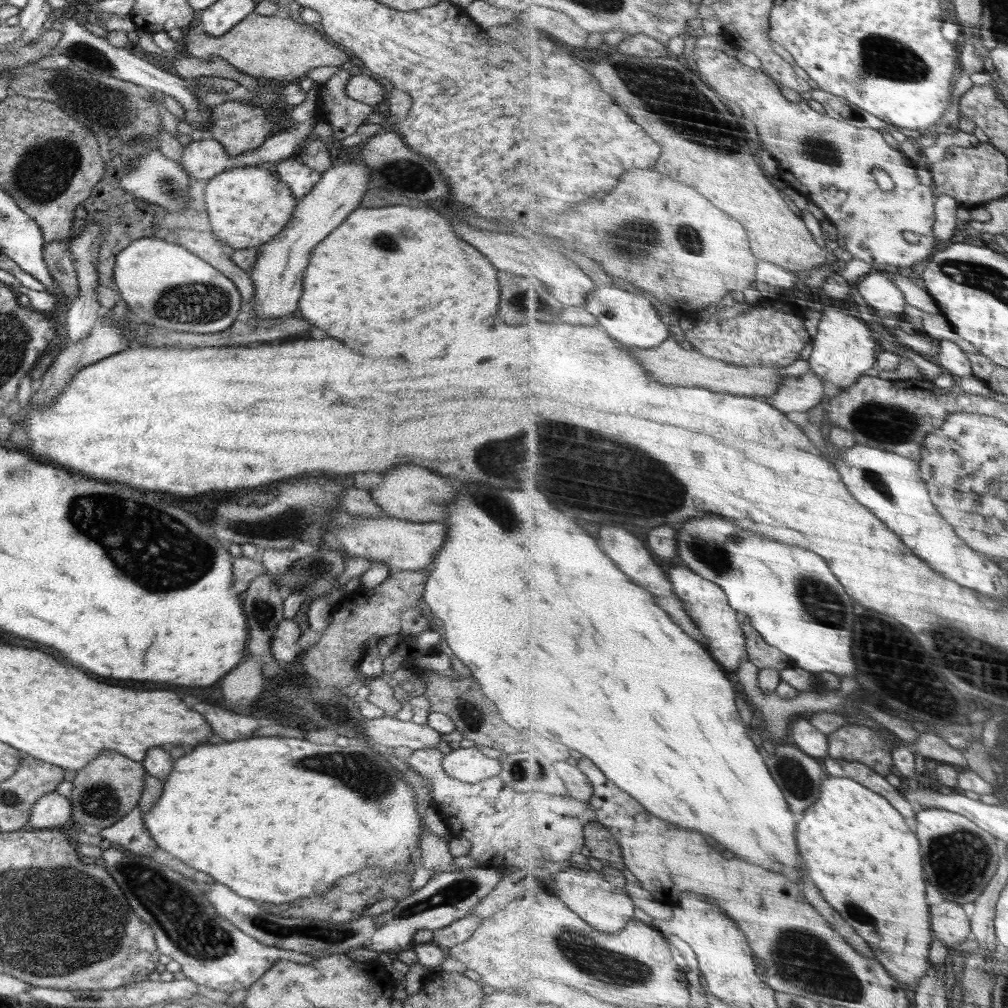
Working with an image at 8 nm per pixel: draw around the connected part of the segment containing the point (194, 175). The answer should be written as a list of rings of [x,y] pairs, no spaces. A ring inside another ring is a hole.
[[[205,137],[183,147],[181,161],[192,179],[208,181],[226,170],[232,158],[221,142]]]

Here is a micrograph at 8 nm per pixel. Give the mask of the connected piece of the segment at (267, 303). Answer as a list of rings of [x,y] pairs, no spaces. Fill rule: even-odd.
[[[361,161],[338,163],[321,173],[321,179],[310,192],[297,201],[288,224],[266,244],[259,247],[252,270],[253,314],[258,319],[288,315],[298,308],[302,294],[302,274],[308,266],[312,248],[326,238],[358,207],[372,185],[369,166]]]

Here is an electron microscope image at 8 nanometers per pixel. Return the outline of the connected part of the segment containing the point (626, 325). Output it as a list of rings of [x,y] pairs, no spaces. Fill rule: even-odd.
[[[615,281],[613,285],[597,286],[585,307],[598,317],[599,325],[608,334],[628,348],[652,349],[660,347],[672,337],[670,328],[664,324],[654,304],[643,297],[641,291],[622,282],[618,284],[618,281]]]

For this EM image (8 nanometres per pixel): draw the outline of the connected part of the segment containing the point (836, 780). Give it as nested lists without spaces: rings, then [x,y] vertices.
[[[831,775],[826,780],[823,781],[822,800],[806,812],[806,820],[800,822],[800,834],[798,834],[798,840],[800,840],[800,850],[806,858],[807,870],[810,870],[810,876],[814,878],[814,882],[824,890],[828,902],[870,942],[870,947],[874,950],[876,954],[876,959],[878,959],[890,972],[891,975],[899,980],[902,987],[912,986],[917,992],[917,988],[921,983],[921,980],[927,976],[929,968],[932,966],[930,962],[930,949],[932,948],[932,922],[930,922],[930,906],[928,906],[928,892],[926,892],[926,878],[924,878],[924,860],[922,860],[922,854],[920,854],[920,838],[916,836],[916,832],[910,830],[904,814],[900,814],[900,810],[884,796],[880,796],[879,792],[875,789],[868,788],[867,785],[862,784],[860,781],[844,777],[844,776],[834,776]]]

